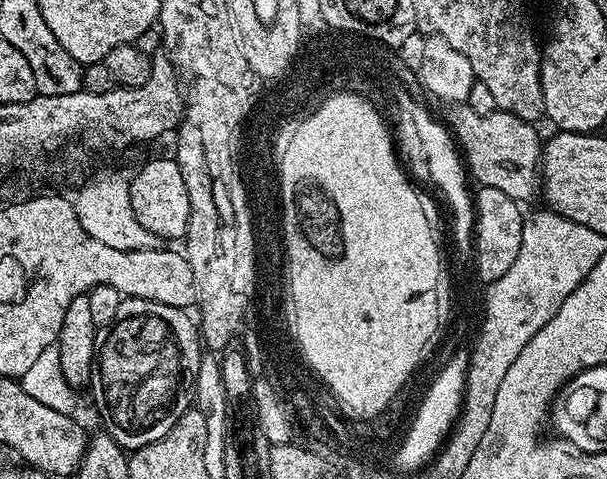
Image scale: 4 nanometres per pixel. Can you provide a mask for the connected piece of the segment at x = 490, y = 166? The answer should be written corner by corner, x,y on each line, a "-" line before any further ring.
466,106
450,110
446,120
449,131
457,141
468,173
474,179
476,176
482,187
501,190
520,202
526,202
534,192
536,195
541,184
541,136
539,140
532,121
498,110
489,114
477,114

